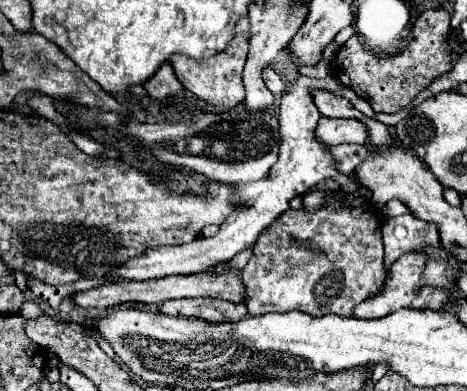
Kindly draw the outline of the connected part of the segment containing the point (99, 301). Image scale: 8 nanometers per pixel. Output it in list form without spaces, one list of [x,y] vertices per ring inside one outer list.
[[[228,271],[222,275],[210,275],[210,273],[196,273],[196,275],[172,275],[172,277],[162,277],[154,281],[132,281],[132,283],[104,283],[96,289],[90,291],[78,291],[72,293],[70,299],[74,305],[84,307],[84,309],[108,309],[124,303],[146,303],[146,305],[160,305],[162,301],[168,299],[180,299],[180,297],[214,297],[214,299],[226,299],[232,303],[244,301],[244,285],[240,283],[238,273]]]

